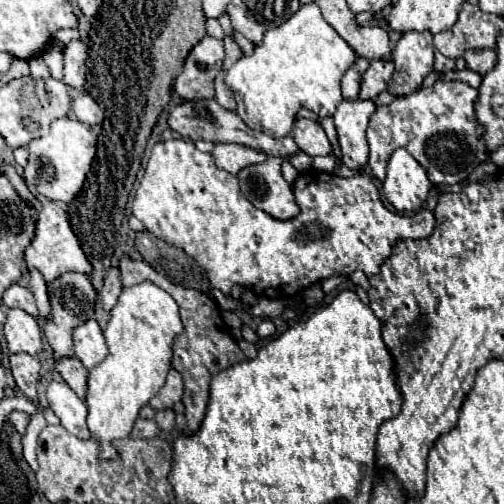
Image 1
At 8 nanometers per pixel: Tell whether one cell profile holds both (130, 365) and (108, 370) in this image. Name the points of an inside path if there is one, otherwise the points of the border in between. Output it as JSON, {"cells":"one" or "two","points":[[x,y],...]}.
{"cells":"one","points":[[119,369]]}

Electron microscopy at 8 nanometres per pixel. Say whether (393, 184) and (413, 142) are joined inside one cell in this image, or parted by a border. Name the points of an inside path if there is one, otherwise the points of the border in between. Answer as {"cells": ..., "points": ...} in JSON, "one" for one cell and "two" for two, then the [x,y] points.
{"cells":"two","points":[[381,183],[386,177],[386,166],[392,152],[396,148],[404,147],[422,165],[422,168],[424,168],[428,175],[428,180],[433,185]]}

